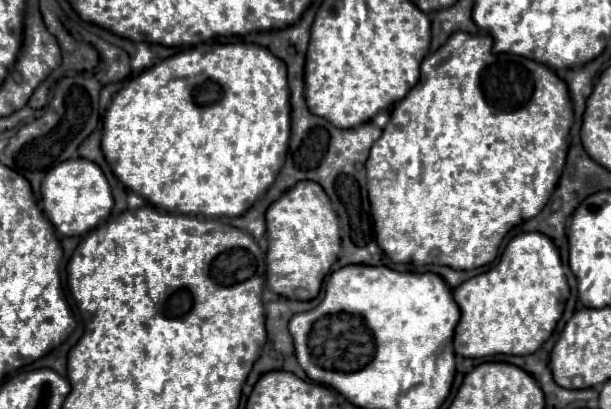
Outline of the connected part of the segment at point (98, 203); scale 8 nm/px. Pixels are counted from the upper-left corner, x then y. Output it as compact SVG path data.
M85 158L67 160L55 166L43 180L43 214L49 218L53 228L63 236L81 236L93 230L105 220L113 208L113 196L107 178L95 162Z

